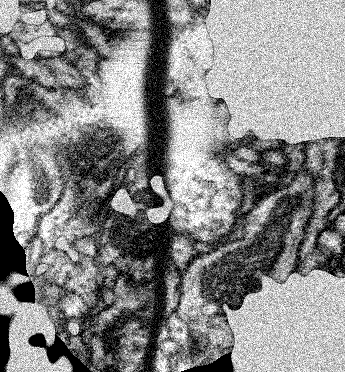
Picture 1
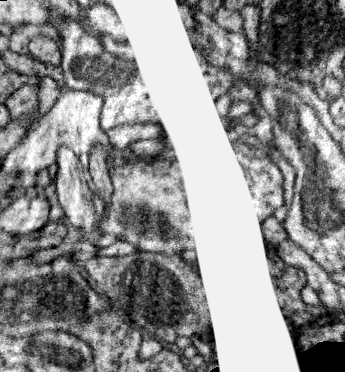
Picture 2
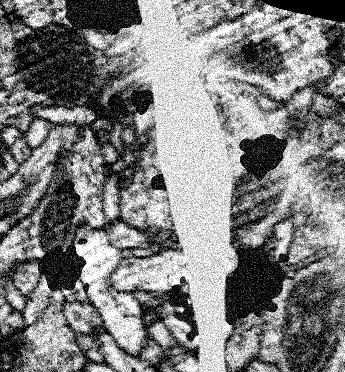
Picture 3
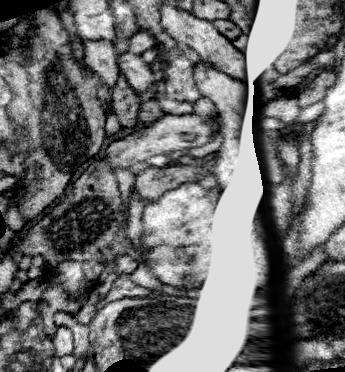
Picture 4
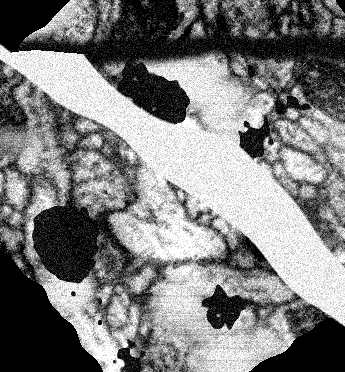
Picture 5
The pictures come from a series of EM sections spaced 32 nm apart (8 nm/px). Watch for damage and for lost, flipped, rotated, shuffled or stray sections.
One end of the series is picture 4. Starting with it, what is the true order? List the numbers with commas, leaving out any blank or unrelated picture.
4, 5, 1, 2, 3

